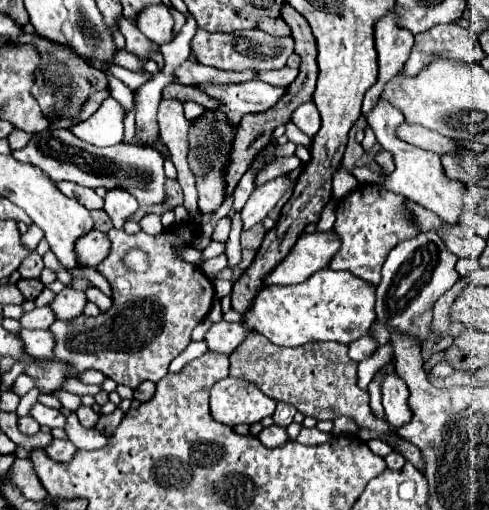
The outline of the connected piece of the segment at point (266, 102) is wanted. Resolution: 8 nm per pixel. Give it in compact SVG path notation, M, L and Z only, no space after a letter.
M248 81L240 85L202 85L204 93L220 99L226 113L242 117L248 113L264 113L272 109L280 97L286 93L284 87L272 87L264 81Z

